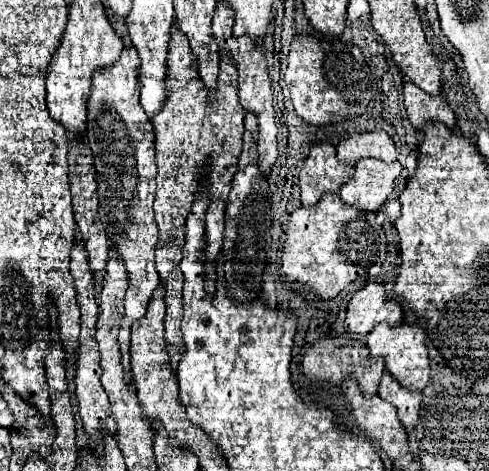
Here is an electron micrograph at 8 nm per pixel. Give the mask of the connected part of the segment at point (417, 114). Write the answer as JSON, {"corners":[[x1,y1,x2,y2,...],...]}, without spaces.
{"corners":[[405,82,403,90,405,90,403,104,407,108,409,120,415,126,415,130,421,130,427,120,443,122,447,128,453,128,455,126,453,110,449,108,449,104,441,96,431,96,431,94,423,92,413,82]]}

